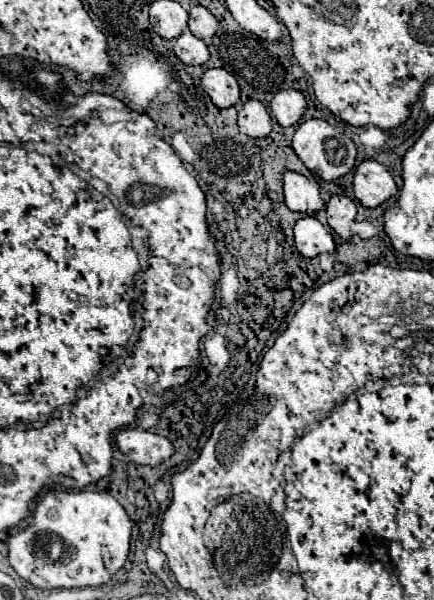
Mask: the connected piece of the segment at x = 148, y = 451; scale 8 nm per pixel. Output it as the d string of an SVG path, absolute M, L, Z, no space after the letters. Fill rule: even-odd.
M137 428L121 430L117 434L117 446L131 462L145 466L161 464L173 454L173 444L165 436Z

